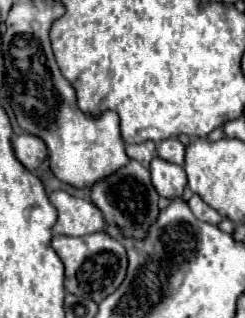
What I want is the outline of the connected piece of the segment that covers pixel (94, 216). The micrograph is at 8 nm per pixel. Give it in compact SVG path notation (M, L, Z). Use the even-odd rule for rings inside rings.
M53 191L49 195L49 201L55 205L59 213L57 223L53 225L55 235L81 237L81 235L103 231L105 225L103 213L91 201L73 197L65 191Z

